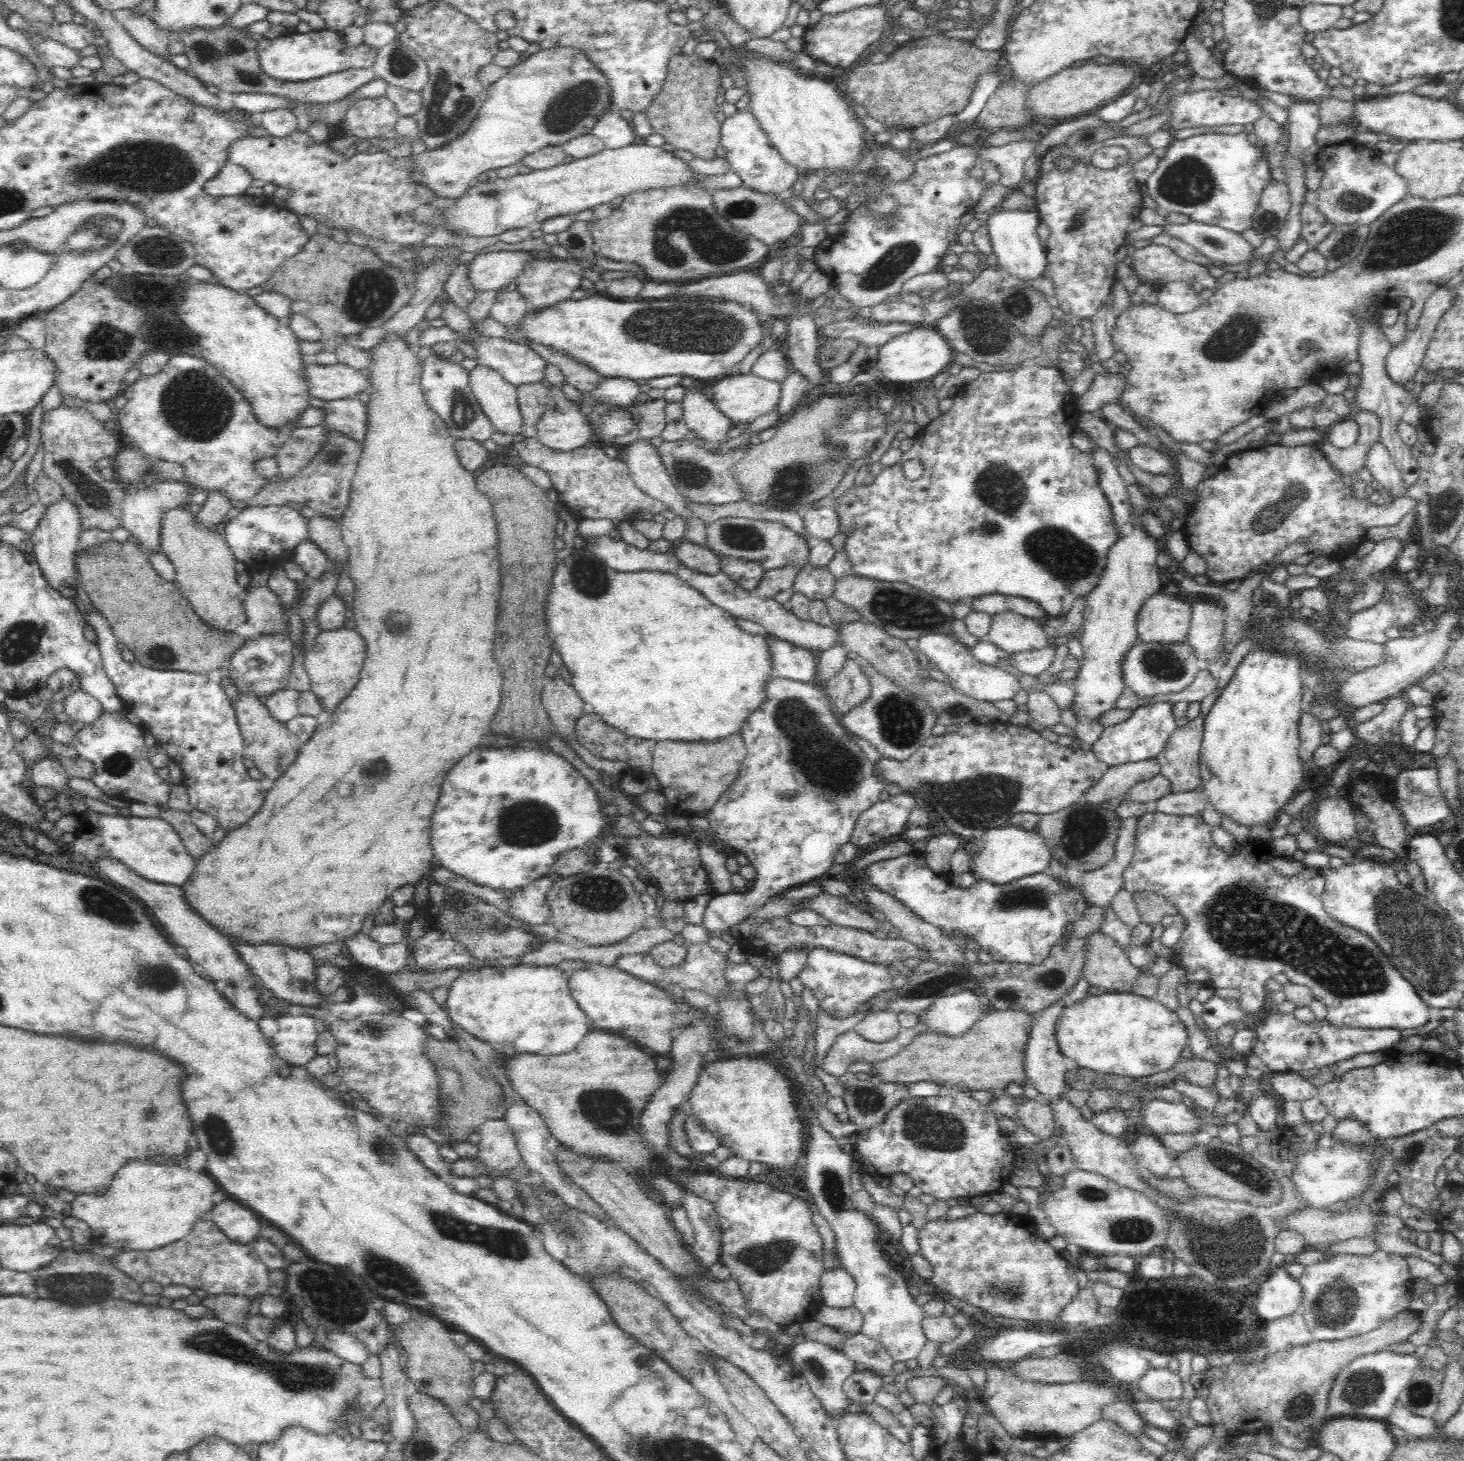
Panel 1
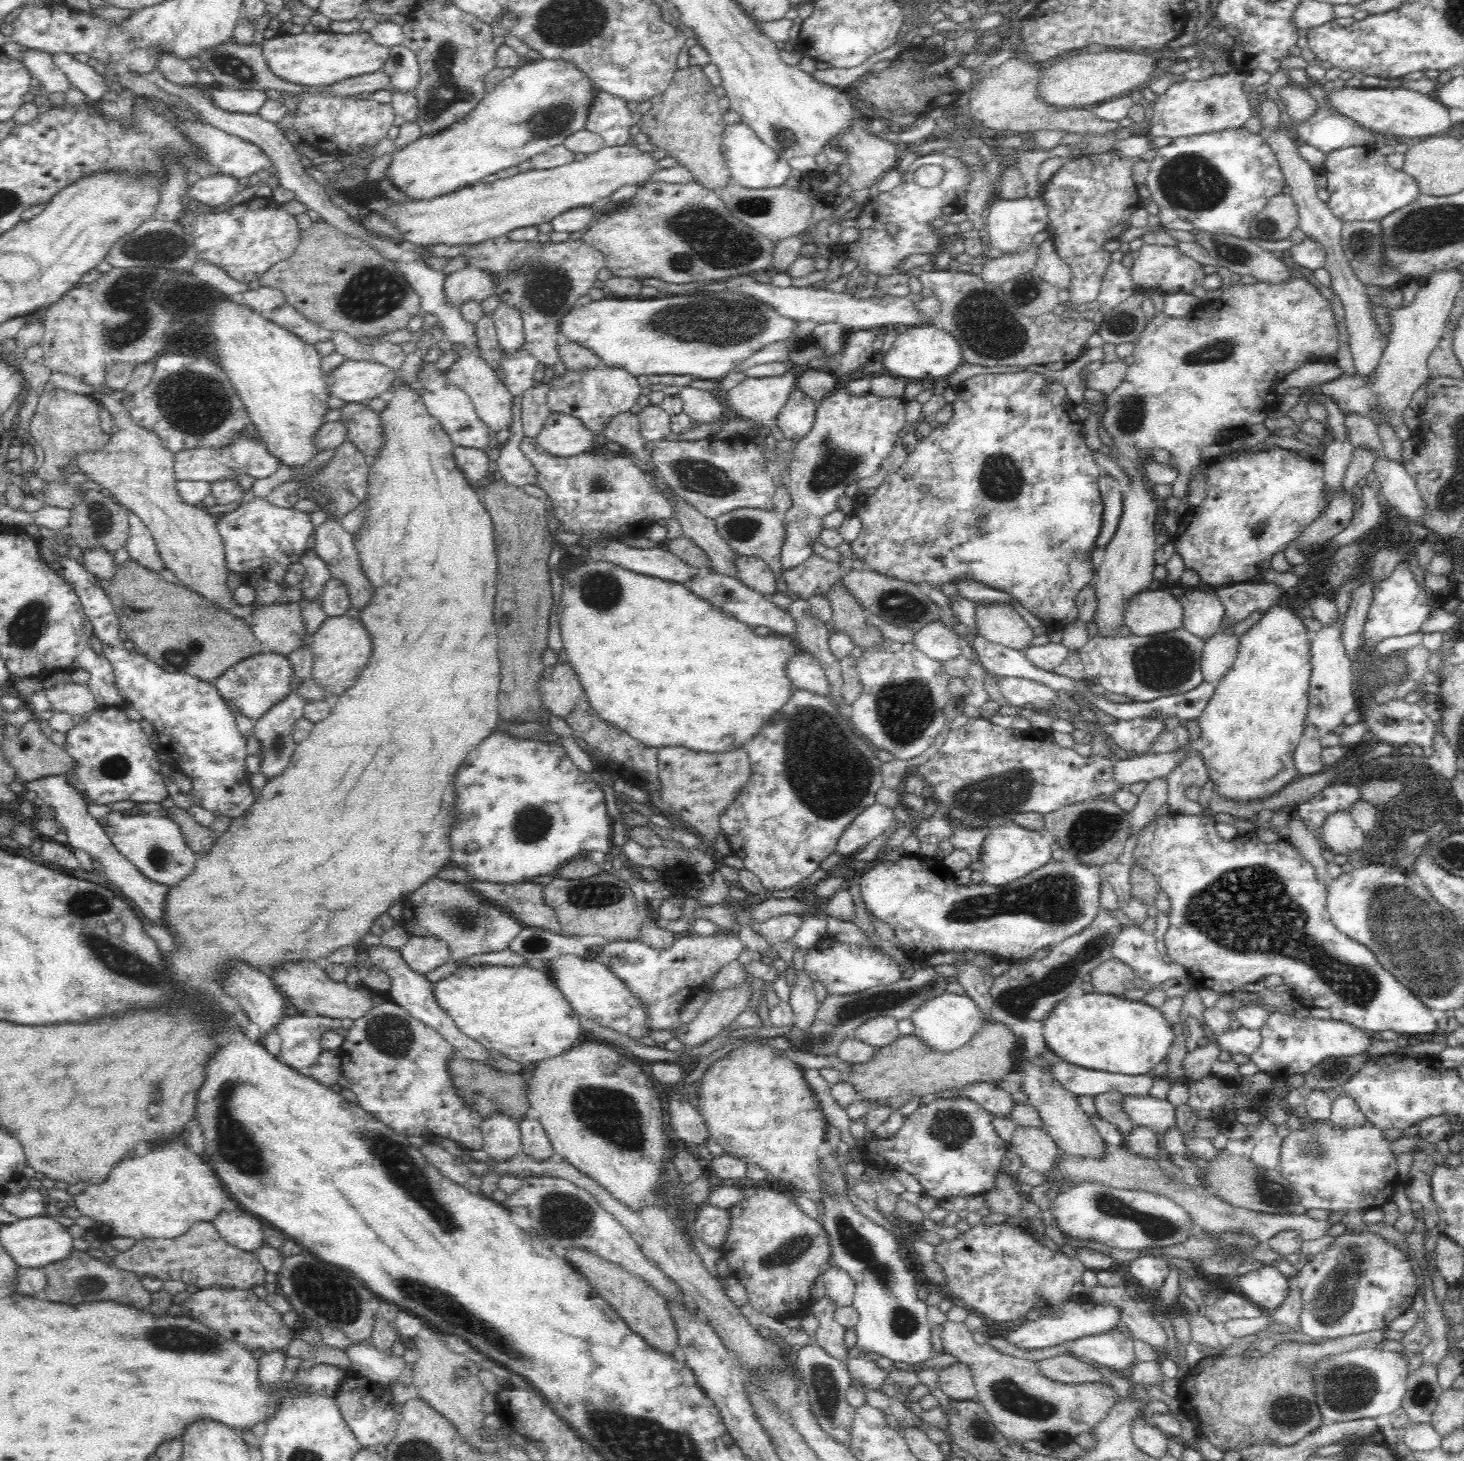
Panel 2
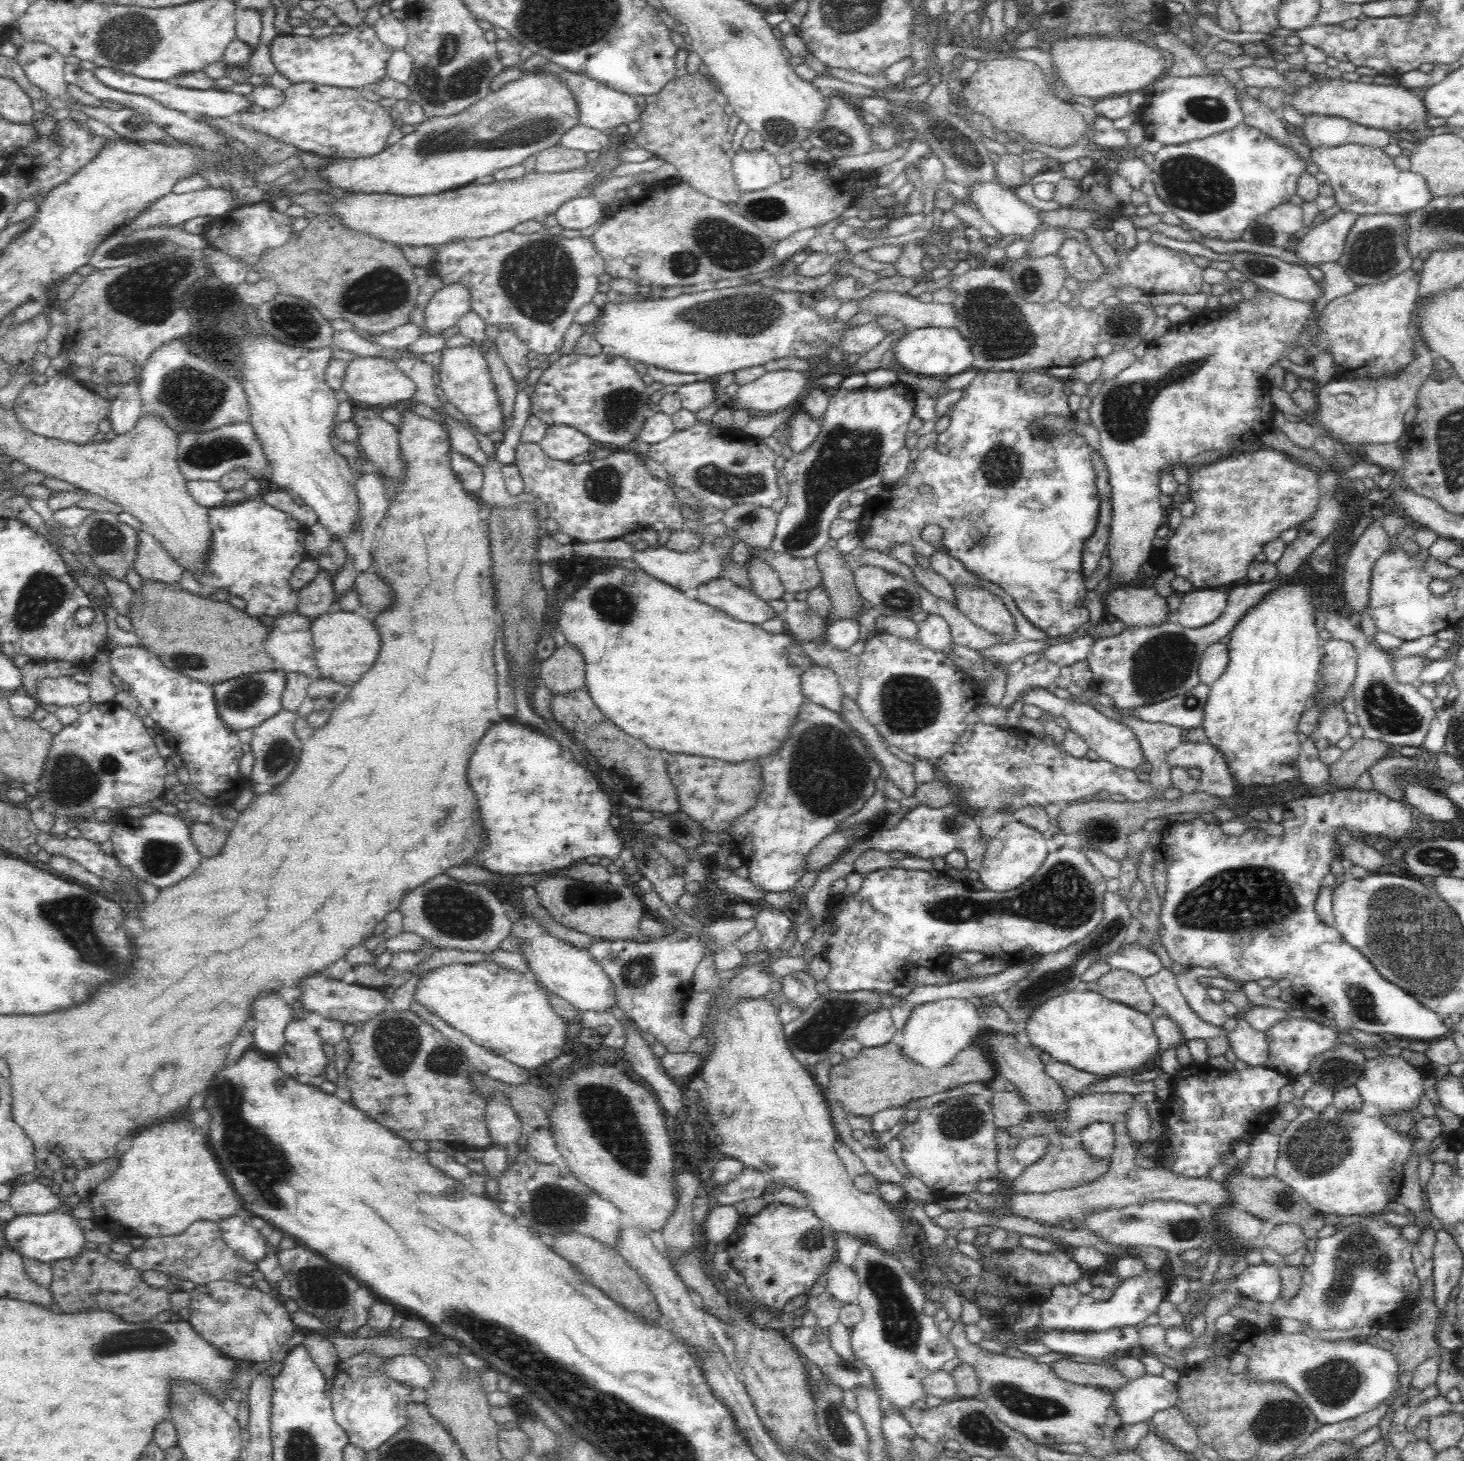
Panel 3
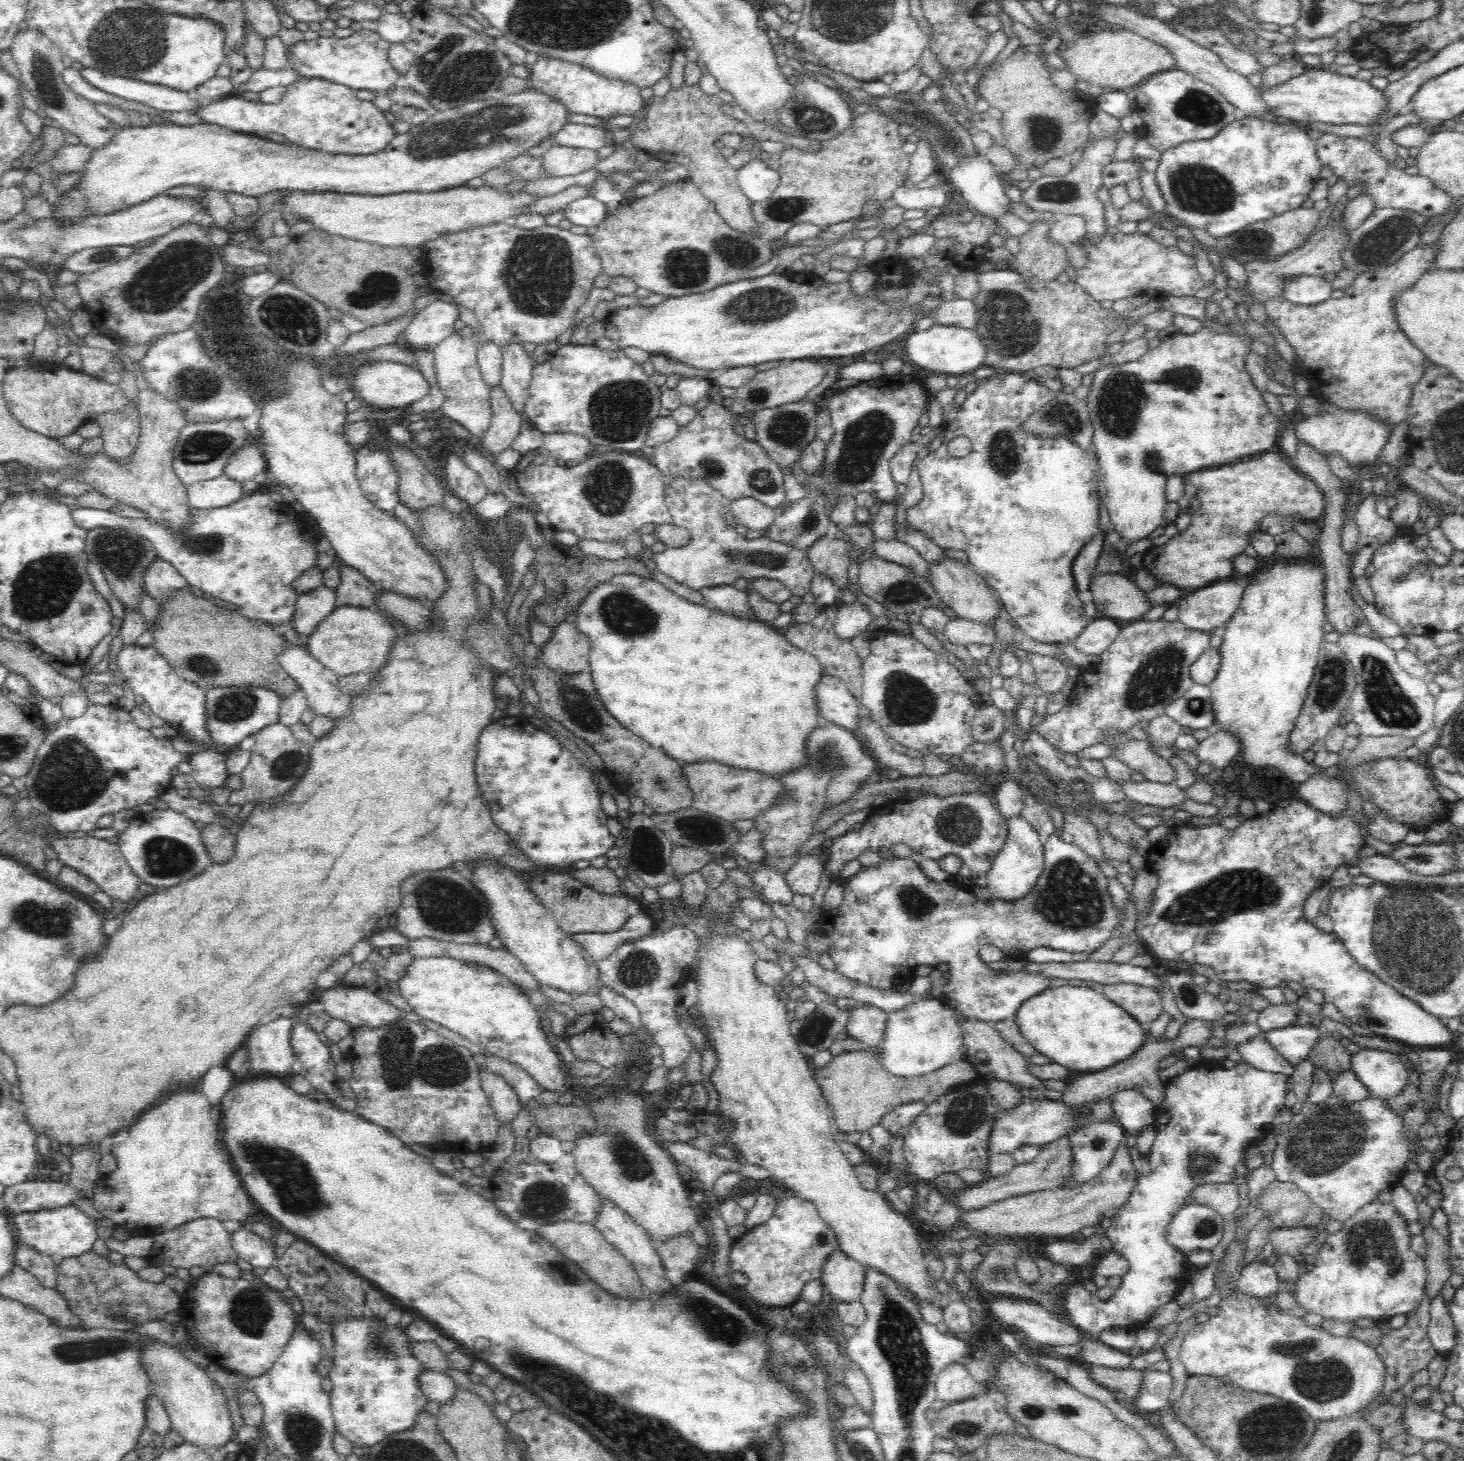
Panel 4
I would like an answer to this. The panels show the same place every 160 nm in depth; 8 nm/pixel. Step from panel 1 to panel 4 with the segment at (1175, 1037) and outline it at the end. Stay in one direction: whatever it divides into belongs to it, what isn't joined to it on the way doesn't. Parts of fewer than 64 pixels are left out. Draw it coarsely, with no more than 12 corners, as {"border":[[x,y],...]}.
{"border":[[1082,985],[1025,1000],[1017,1025],[1078,1075],[1149,1039],[1121,1006]]}

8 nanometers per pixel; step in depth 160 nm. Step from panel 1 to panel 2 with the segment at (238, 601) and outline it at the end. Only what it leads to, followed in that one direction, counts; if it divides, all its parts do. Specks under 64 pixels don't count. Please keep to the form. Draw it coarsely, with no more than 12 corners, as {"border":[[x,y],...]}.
{"border":[[110,391],[88,480],[144,521],[178,585],[239,619],[217,517],[182,502],[174,454]]}

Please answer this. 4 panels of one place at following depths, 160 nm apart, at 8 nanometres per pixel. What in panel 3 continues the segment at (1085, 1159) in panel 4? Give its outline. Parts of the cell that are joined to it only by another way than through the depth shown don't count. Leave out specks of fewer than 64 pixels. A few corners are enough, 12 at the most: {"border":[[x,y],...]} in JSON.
{"border":[[1092,1122],[1079,1132],[1091,1156],[1109,1158],[1112,1123]]}

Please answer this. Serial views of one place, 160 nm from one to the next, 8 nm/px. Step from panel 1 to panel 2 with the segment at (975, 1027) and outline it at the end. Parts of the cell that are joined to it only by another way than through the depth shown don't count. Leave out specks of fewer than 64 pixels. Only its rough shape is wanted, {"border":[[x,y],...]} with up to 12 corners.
{"border":[[986,1020],[957,1050],[913,1034],[854,1065],[859,1098],[996,1084],[1021,1042]]}

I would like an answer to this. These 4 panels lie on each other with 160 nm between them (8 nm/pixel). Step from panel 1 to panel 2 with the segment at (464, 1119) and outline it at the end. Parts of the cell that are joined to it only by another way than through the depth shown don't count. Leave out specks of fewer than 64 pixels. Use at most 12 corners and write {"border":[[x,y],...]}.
{"border":[[454,1054],[454,1089],[482,1120],[520,1121],[529,1102],[521,1075]]}

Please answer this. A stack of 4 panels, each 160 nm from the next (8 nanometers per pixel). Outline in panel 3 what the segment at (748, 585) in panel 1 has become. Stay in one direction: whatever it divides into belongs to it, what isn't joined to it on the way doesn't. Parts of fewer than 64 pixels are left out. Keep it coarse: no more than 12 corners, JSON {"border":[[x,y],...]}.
{"border":[[765,557],[745,567],[750,589],[766,601],[782,598],[784,585]]}

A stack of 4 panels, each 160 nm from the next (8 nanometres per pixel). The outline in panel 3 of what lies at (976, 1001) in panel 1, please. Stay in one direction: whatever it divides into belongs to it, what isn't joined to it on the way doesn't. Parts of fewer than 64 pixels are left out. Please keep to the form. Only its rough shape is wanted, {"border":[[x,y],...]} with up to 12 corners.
{"border":[[974,1000],[912,1009],[898,1033],[911,1060],[946,1066],[977,1040]]}

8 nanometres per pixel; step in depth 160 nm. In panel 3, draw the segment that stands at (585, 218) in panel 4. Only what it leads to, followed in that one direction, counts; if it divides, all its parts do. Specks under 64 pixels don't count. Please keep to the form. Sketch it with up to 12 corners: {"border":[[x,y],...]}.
{"border":[[590,195],[565,202],[554,215],[562,230],[588,233],[602,221]]}

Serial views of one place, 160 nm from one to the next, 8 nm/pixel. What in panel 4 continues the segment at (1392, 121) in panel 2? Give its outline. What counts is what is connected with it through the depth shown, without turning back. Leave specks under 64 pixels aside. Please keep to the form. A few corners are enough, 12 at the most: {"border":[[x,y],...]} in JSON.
{"border":[[1308,67],[1272,90],[1284,121],[1369,124],[1388,111],[1386,90]]}

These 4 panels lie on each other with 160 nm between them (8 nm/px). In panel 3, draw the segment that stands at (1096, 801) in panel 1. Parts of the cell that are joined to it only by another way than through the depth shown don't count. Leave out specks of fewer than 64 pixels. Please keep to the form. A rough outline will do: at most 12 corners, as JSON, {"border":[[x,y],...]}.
{"border":[[1209,742],[1180,743],[1170,768],[1200,768],[1200,791],[1235,793],[1224,755]]}

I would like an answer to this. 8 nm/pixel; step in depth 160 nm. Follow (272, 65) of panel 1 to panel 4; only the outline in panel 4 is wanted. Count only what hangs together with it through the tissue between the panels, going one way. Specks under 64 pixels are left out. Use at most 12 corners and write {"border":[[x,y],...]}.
{"border":[[360,28],[298,40],[286,62],[299,77],[383,94],[399,76],[391,44]]}

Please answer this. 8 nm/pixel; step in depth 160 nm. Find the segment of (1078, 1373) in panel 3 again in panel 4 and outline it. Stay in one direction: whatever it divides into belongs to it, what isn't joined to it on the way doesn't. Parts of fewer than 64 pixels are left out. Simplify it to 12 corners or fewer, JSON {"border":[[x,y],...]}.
{"border":[[1092,1364],[1088,1374],[1102,1388],[1128,1400],[1139,1394],[1143,1372]]}

